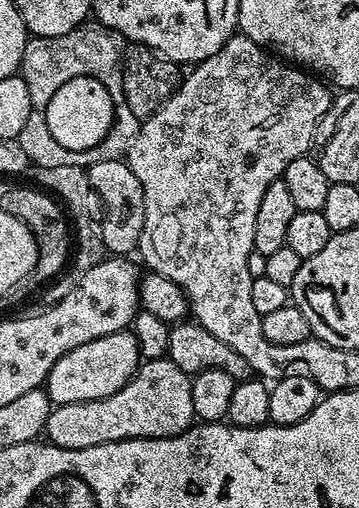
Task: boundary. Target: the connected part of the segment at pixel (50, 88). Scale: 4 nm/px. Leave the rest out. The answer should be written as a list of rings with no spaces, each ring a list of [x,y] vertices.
[[[85,21],[79,27],[70,29],[70,33],[62,33],[62,37],[37,35],[29,38],[18,73],[26,81],[26,89],[30,93],[30,105],[33,111],[44,112],[48,108],[50,97],[54,97],[54,93],[58,93],[58,89],[62,89],[62,85],[66,85],[66,81],[74,77],[94,77],[102,81],[102,85],[106,85],[110,93],[113,107],[120,103],[120,119],[124,119],[124,123],[112,123],[116,126],[116,131],[111,128],[108,131],[112,135],[112,143],[101,141],[104,147],[94,145],[89,155],[75,155],[70,160],[74,165],[86,169],[91,163],[117,158],[140,131],[136,128],[136,121],[129,114],[128,108],[123,107],[126,101],[126,97],[123,96],[125,48],[126,40],[122,33],[95,21]]]

